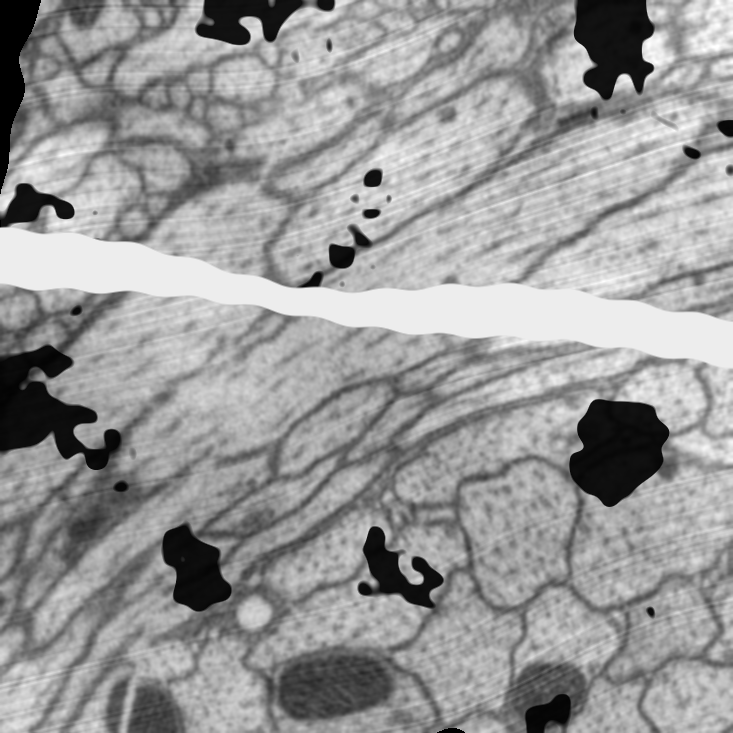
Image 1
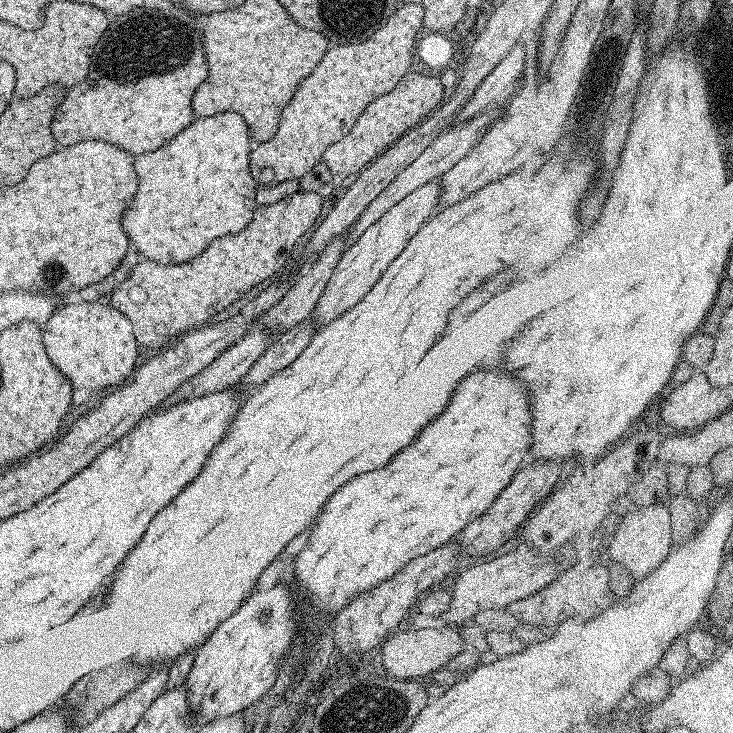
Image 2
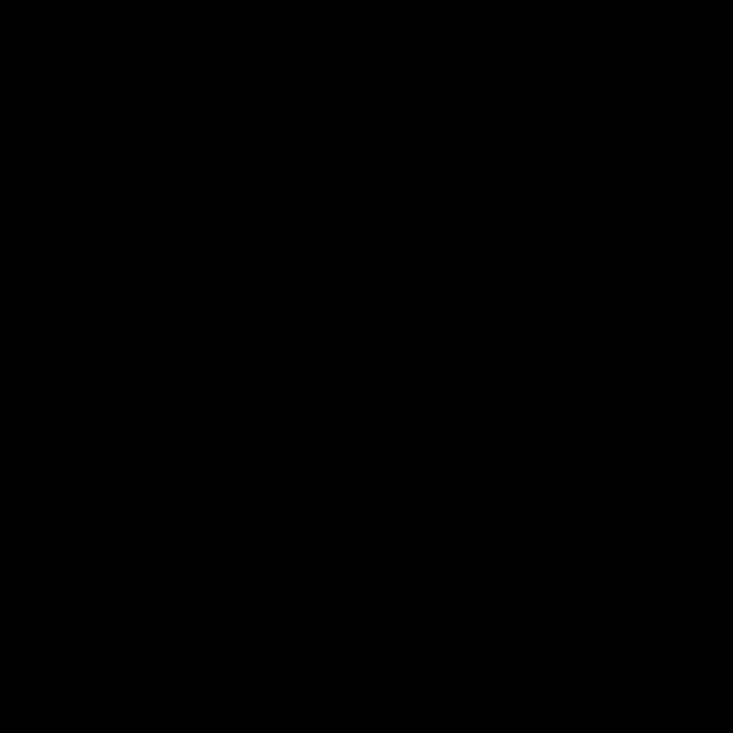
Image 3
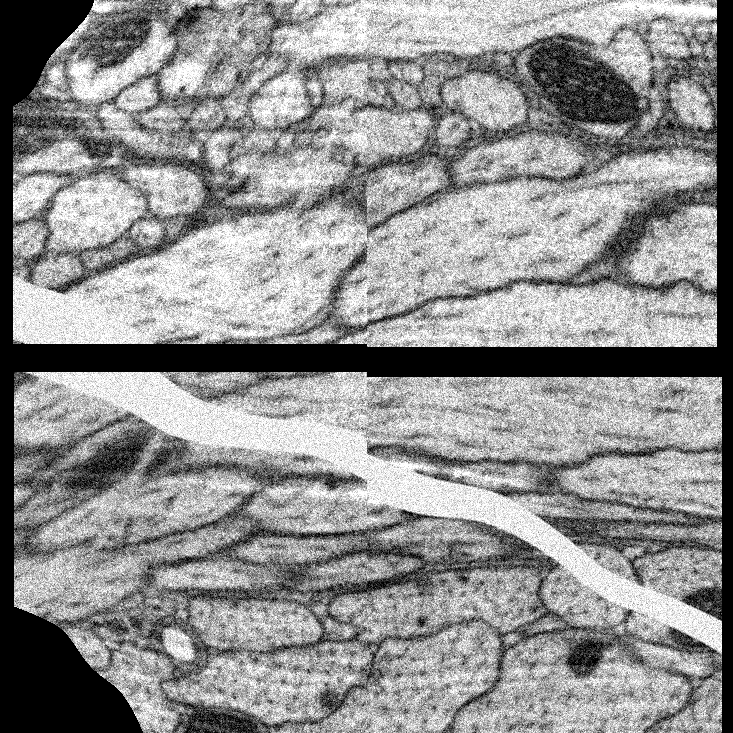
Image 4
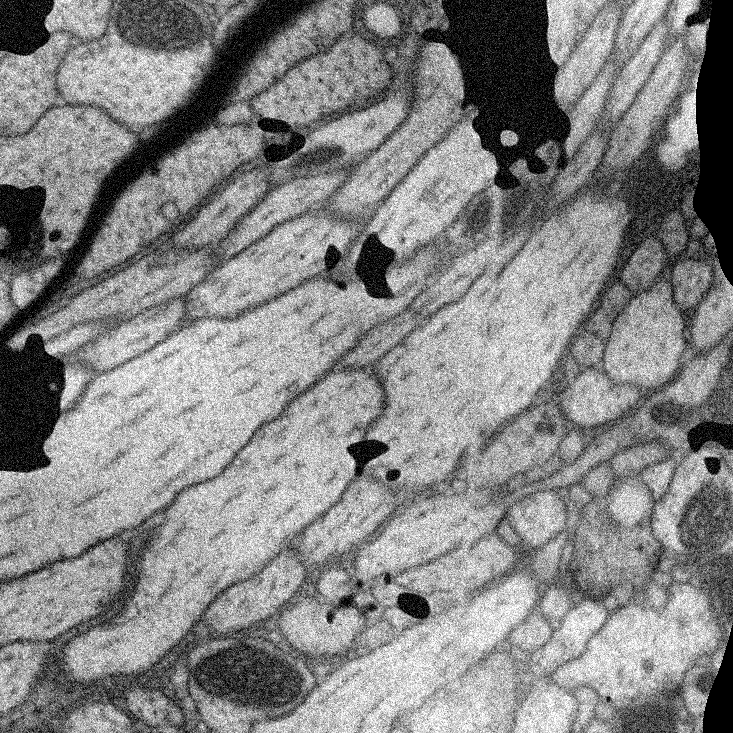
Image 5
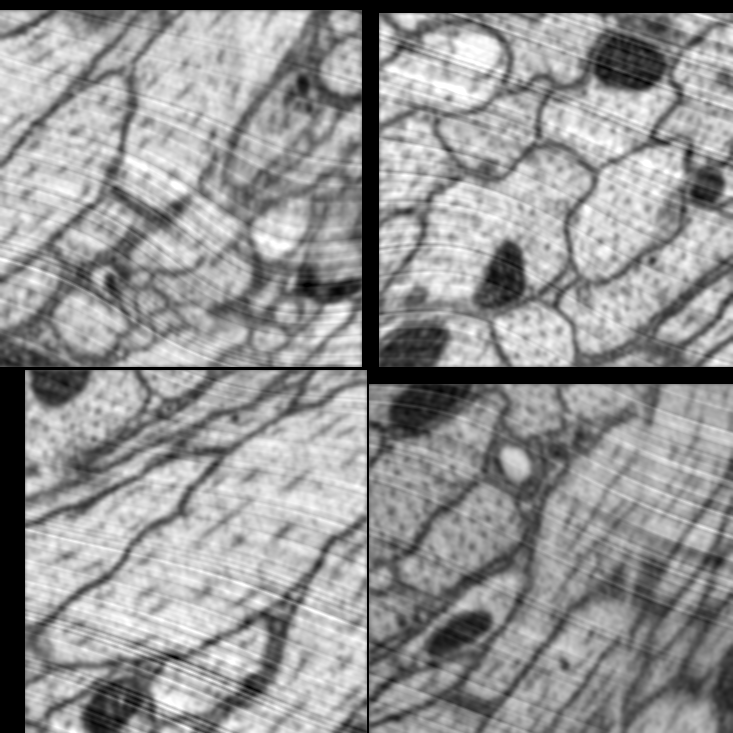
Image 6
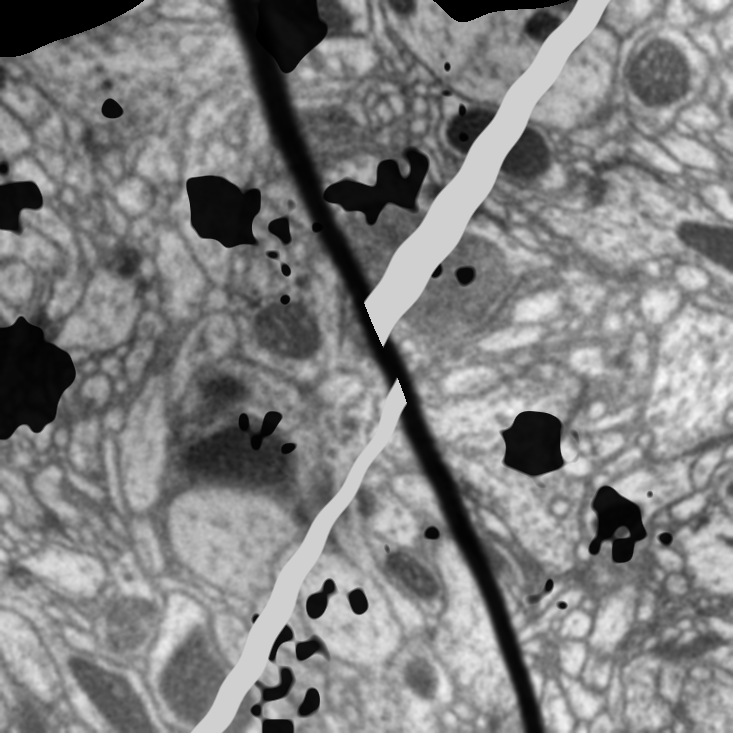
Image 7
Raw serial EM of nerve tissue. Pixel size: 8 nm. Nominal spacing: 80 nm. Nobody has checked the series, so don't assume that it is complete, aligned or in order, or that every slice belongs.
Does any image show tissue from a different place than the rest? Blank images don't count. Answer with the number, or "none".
7

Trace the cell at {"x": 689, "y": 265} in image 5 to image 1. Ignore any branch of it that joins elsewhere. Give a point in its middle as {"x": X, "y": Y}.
{"x": 15, "y": 311}

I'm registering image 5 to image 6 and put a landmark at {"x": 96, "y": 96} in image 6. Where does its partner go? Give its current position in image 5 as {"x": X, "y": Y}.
{"x": 324, "y": 398}

